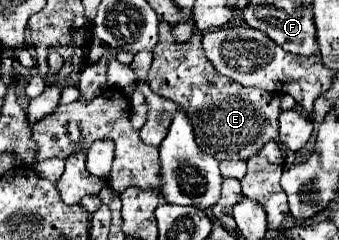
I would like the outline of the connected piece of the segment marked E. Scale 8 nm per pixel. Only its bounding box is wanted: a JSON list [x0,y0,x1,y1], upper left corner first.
[148,21,280,161]

